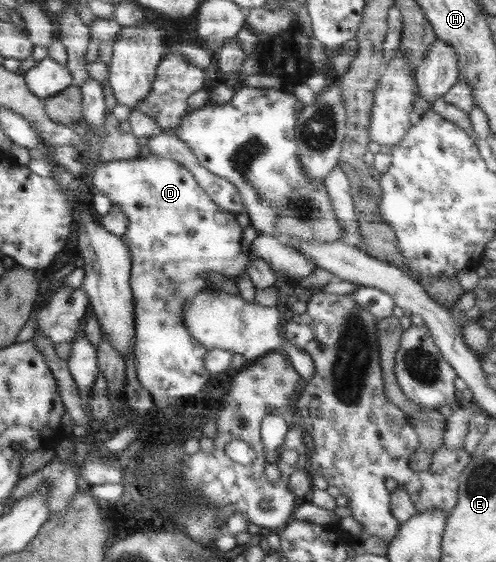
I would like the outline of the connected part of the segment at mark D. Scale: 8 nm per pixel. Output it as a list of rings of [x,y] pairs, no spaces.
[[[150,153],[145,157],[99,163],[92,173],[87,179],[91,186],[105,194],[112,204],[125,213],[128,220],[127,230],[121,239],[131,251],[130,286],[135,301],[134,356],[137,378],[141,386],[150,392],[157,407],[193,396],[203,389],[210,376],[205,368],[205,351],[208,349],[187,332],[185,324],[181,324],[181,315],[185,301],[198,292],[215,290],[203,272],[218,272],[237,282],[241,272],[247,272],[249,259],[261,257],[278,277],[289,276],[298,281],[309,276],[317,264],[311,258],[304,258],[301,252],[293,250],[276,234],[258,234],[257,240],[242,250],[242,228],[237,223],[236,215],[217,206],[197,184],[192,172],[171,158]]]

